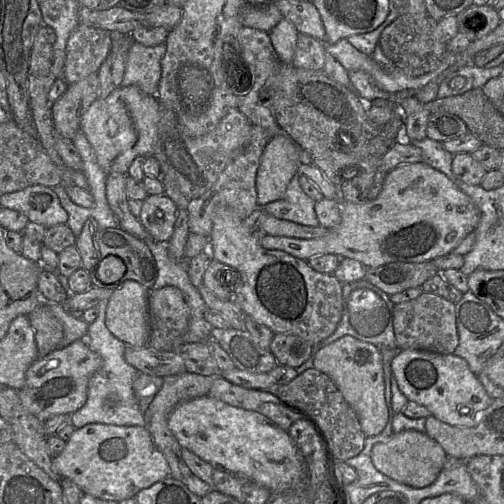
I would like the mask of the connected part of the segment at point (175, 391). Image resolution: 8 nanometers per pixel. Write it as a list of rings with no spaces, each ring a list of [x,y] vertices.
[[[182,373],[178,375],[163,377],[162,387],[159,389],[154,399],[148,406],[146,412],[144,413],[145,428],[149,432],[154,445],[158,450],[164,455],[169,467],[170,467],[170,477],[182,482],[188,487],[188,489],[202,498],[213,489],[207,483],[198,478],[189,469],[182,458],[182,447],[178,443],[177,439],[173,436],[168,428],[168,417],[172,410],[180,403],[207,396],[215,376],[202,376],[195,373]]]

